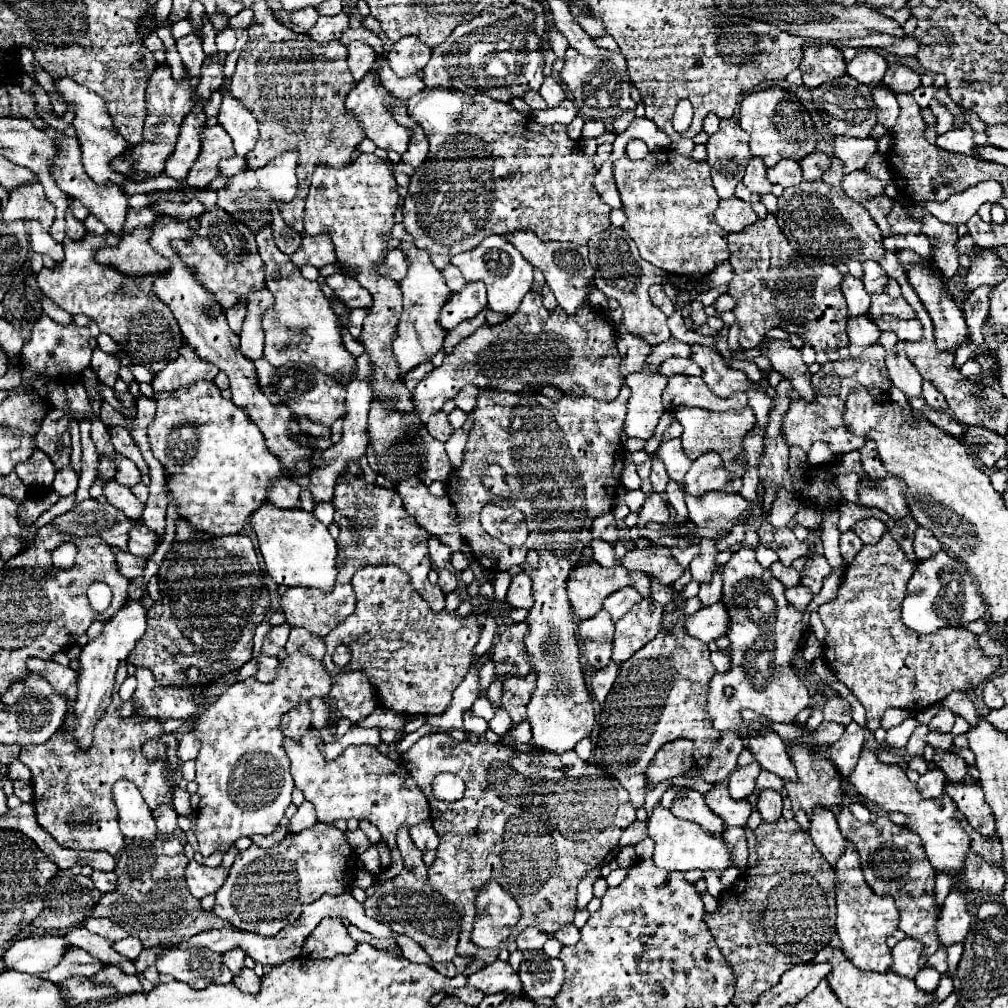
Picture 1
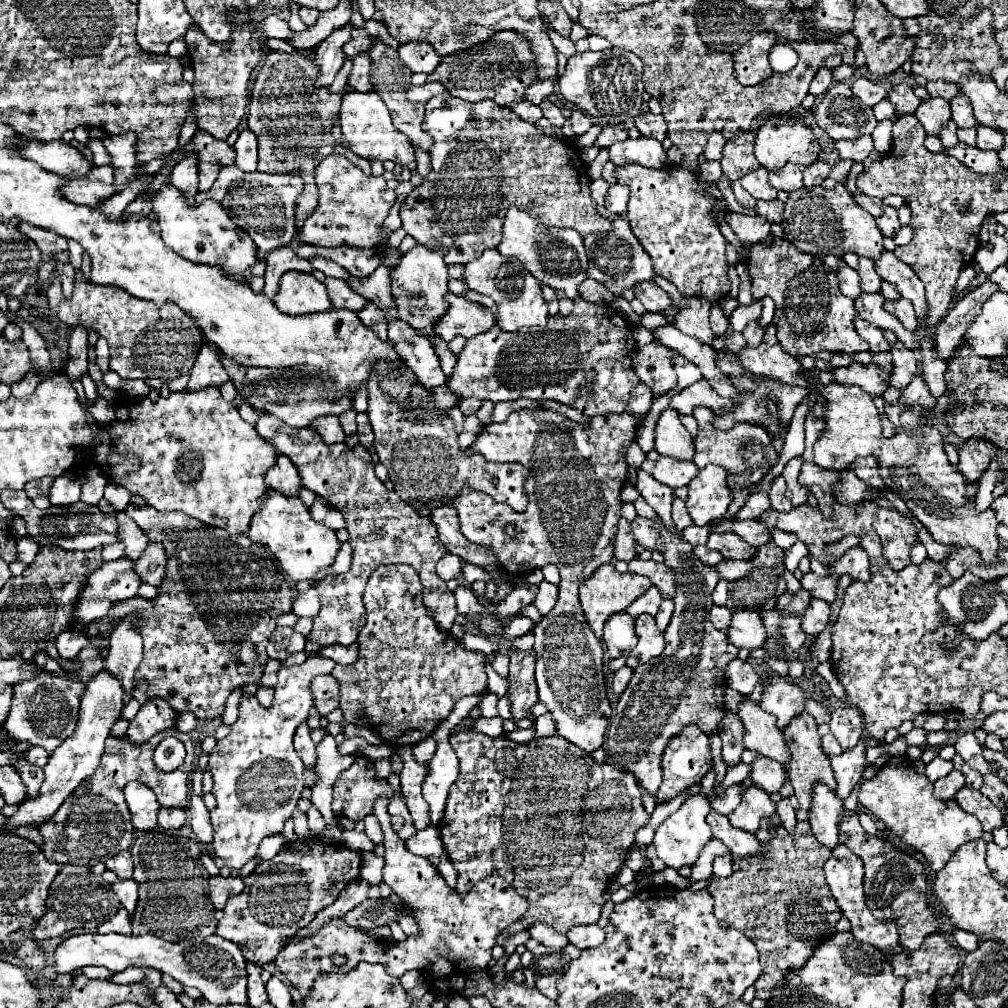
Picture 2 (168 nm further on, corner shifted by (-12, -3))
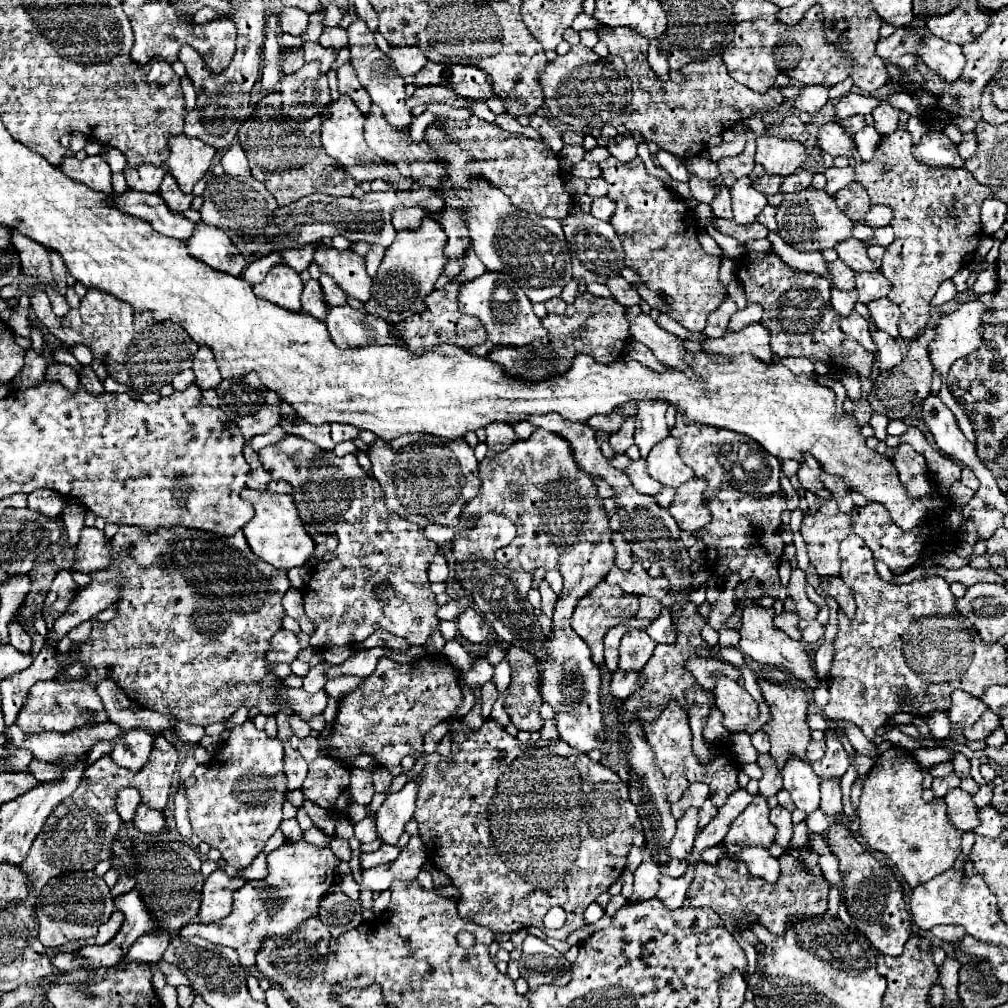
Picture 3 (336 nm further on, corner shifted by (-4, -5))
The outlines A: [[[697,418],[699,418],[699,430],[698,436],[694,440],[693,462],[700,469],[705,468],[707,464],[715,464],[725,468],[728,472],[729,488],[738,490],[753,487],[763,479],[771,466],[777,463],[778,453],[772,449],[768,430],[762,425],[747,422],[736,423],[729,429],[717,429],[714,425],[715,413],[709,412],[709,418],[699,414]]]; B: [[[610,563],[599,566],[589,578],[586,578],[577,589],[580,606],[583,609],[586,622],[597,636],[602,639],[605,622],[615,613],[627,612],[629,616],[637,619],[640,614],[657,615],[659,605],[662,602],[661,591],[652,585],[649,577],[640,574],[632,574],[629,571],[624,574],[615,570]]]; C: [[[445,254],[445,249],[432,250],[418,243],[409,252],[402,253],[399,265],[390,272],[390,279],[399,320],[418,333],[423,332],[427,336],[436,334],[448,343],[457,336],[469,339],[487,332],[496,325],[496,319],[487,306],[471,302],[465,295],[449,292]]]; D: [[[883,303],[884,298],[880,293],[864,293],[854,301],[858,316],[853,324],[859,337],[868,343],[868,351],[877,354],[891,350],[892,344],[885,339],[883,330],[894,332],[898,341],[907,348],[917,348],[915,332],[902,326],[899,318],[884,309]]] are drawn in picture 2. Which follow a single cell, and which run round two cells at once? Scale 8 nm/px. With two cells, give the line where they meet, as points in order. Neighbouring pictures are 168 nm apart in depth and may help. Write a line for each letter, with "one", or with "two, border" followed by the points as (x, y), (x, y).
A: one
B: two, border (652, 585), (637, 597), (623, 610)
C: two, border (449, 292), (445, 296), (448, 308), (434, 327), (436, 333)
D: two, border (858, 316), (877, 325), (882, 330)

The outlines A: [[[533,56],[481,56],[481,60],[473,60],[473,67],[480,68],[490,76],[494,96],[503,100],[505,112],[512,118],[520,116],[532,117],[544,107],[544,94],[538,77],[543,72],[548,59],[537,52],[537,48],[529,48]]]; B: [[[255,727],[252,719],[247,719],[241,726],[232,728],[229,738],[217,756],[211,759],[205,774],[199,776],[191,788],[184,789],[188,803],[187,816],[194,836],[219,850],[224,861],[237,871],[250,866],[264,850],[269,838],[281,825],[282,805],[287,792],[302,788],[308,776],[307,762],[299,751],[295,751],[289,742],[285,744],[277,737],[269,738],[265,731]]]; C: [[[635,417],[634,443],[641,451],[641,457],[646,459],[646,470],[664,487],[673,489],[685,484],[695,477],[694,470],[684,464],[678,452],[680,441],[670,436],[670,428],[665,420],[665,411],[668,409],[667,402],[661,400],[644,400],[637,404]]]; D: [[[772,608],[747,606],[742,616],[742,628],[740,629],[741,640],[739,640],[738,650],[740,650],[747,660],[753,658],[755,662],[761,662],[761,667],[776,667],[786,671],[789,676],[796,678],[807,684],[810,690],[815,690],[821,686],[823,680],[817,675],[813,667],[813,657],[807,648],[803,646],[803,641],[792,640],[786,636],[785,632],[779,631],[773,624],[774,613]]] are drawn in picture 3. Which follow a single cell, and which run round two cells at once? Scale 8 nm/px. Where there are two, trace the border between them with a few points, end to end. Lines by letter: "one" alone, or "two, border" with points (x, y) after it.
A: one
B: two, border (285, 744), (283, 747), (282, 768), (286, 792)
C: two, border (669, 436), (659, 441), (648, 453), (646, 459)
D: one

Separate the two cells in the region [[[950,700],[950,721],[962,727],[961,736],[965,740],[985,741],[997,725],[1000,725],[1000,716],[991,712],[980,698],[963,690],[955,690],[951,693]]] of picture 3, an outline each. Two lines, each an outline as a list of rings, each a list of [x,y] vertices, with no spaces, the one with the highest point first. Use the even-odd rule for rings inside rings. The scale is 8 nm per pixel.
[[[955,690],[951,693],[950,700],[951,704],[948,709],[950,721],[961,727],[975,724],[983,712],[988,709],[980,698],[973,697],[963,690]]]
[[[987,709],[975,724],[962,727],[961,736],[967,741],[985,741],[987,736],[997,728],[997,725],[1000,725],[1000,716],[997,716],[997,714]]]

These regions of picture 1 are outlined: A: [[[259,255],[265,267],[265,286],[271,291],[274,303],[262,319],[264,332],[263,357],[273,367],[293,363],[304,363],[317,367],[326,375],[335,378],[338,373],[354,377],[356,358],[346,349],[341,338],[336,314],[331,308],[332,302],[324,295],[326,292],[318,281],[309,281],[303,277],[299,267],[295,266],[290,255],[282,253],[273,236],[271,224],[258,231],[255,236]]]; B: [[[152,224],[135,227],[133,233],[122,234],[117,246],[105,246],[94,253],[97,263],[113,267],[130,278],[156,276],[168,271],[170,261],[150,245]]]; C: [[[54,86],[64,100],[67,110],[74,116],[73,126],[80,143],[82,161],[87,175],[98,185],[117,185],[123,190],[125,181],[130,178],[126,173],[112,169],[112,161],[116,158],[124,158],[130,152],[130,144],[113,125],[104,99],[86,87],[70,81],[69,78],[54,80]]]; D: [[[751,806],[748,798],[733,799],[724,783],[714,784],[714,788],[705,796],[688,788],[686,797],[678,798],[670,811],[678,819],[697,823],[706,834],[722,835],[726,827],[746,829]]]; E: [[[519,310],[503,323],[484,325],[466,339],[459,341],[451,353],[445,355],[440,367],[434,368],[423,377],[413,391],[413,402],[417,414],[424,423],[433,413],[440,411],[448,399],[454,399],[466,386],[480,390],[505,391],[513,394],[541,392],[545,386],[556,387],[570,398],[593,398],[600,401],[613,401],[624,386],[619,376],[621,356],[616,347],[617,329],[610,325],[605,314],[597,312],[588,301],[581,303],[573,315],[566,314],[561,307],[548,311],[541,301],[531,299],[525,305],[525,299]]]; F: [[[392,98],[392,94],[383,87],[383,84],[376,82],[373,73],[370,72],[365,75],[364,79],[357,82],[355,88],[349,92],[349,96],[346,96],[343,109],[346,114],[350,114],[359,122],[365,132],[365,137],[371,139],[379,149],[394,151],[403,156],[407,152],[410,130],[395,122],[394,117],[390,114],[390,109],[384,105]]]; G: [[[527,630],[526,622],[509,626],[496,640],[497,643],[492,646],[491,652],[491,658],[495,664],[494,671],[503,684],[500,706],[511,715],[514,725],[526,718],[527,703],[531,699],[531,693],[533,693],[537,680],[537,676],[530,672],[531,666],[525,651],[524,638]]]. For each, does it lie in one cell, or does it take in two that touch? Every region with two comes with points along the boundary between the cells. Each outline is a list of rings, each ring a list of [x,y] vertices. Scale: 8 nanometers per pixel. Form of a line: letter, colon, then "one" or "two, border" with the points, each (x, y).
A: one
B: one
C: one
D: two, border (704, 796), (708, 808), (726, 826)
E: one
F: one
G: two, border (530, 672), (523, 677), (509, 677), (503, 684)

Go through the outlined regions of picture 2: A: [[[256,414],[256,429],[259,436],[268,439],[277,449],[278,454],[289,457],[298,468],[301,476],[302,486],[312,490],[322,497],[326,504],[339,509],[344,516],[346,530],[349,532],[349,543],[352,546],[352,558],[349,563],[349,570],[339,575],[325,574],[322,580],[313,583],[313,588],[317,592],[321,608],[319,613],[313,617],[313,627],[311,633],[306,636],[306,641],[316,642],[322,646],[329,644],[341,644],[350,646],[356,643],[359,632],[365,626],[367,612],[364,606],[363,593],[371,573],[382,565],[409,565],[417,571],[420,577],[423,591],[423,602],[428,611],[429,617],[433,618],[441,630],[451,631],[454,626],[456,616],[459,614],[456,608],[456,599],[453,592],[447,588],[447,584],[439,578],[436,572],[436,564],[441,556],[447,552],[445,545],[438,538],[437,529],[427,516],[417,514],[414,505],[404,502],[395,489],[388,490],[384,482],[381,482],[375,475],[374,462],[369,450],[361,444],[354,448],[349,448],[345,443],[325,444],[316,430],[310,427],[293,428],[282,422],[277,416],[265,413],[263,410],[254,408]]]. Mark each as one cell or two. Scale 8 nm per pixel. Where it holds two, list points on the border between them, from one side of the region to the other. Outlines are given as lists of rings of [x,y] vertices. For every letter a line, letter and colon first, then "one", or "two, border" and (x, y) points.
A: one

